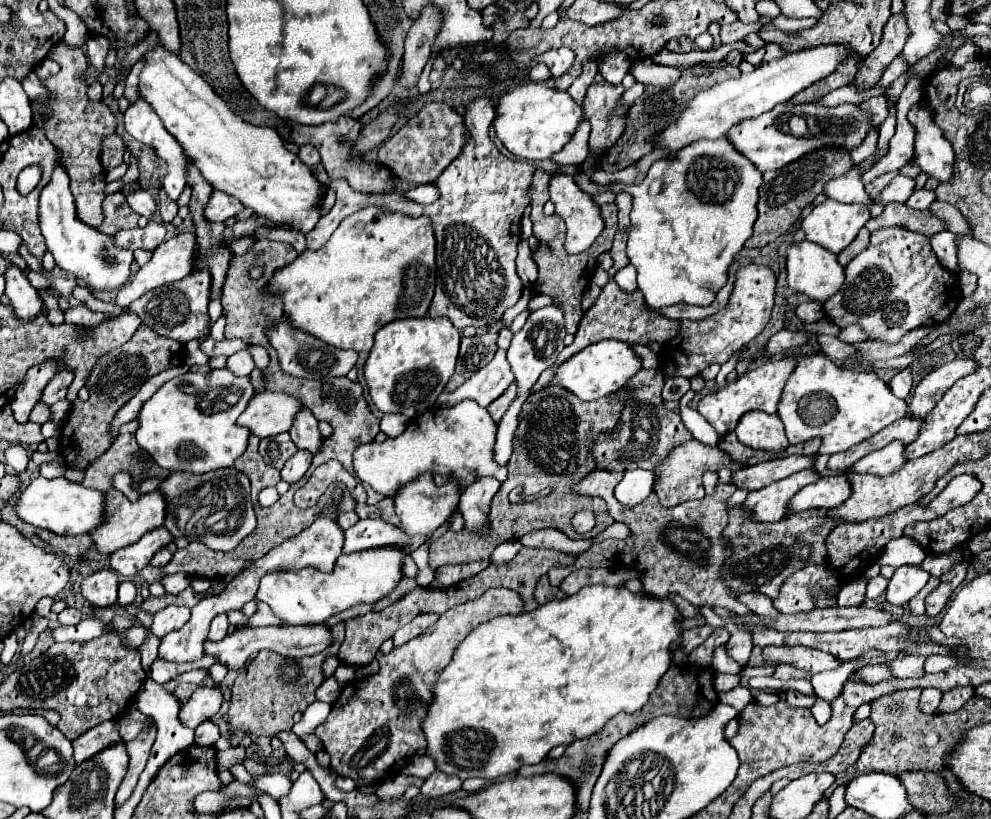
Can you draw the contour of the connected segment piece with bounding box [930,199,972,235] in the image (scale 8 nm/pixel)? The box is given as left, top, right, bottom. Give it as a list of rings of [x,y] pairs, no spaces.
[[[936,199],[936,201],[930,205],[930,211],[932,211],[936,217],[940,217],[944,223],[948,223],[948,227],[956,227],[956,229],[958,229],[956,233],[970,233],[970,235],[972,235],[972,227],[968,225],[968,221],[964,221],[962,213],[960,213],[954,205],[942,203],[942,201]]]

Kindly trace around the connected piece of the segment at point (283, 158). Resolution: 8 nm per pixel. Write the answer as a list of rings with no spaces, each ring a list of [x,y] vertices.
[[[156,45],[154,49],[148,49],[144,53],[144,67],[140,73],[138,91],[140,97],[146,99],[156,111],[156,115],[162,119],[166,131],[174,135],[174,139],[182,145],[184,153],[192,159],[192,163],[200,169],[202,177],[214,189],[236,197],[242,205],[252,207],[254,213],[264,215],[274,223],[286,223],[302,233],[314,229],[320,219],[320,183],[312,175],[312,171],[298,159],[298,155],[290,153],[284,147],[282,137],[274,127],[256,127],[252,123],[246,123],[222,101],[222,97],[218,97],[218,93],[214,93],[214,89],[210,89],[210,85],[202,77],[198,77],[198,73],[194,73],[176,53],[164,49],[162,45]]]

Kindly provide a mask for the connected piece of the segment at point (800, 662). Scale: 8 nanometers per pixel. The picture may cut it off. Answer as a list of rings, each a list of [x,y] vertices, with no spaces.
[[[764,647],[764,657],[768,663],[790,663],[798,669],[804,669],[808,673],[820,673],[828,669],[836,669],[840,661],[824,651],[810,649],[810,647]]]

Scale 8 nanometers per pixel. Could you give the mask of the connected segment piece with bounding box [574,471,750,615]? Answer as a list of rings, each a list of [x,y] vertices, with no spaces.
[[[594,471],[590,473],[590,477],[584,477],[582,481],[578,481],[578,485],[574,485],[574,489],[578,489],[580,495],[588,495],[588,497],[602,497],[608,505],[608,511],[612,513],[612,517],[616,521],[622,521],[630,527],[632,535],[626,541],[616,541],[616,539],[606,539],[600,543],[594,543],[588,551],[578,555],[578,561],[574,563],[574,569],[582,569],[582,567],[626,567],[626,569],[634,569],[640,577],[640,581],[644,583],[648,593],[654,593],[656,597],[666,597],[666,593],[678,593],[682,595],[686,601],[690,601],[692,605],[708,605],[708,607],[724,607],[728,611],[734,611],[738,615],[746,615],[750,611],[746,611],[742,607],[742,603],[738,603],[738,599],[734,595],[730,595],[730,589],[718,579],[714,577],[714,573],[720,571],[722,563],[726,557],[730,557],[730,547],[722,545],[722,531],[728,525],[728,511],[726,511],[726,499],[734,493],[734,485],[730,483],[718,483],[718,489],[700,499],[700,501],[686,501],[682,505],[676,507],[664,507],[658,503],[658,497],[654,493],[650,493],[648,499],[644,499],[638,507],[624,507],[622,503],[616,501],[614,497],[614,485],[620,483],[622,473],[608,473],[608,471]]]

